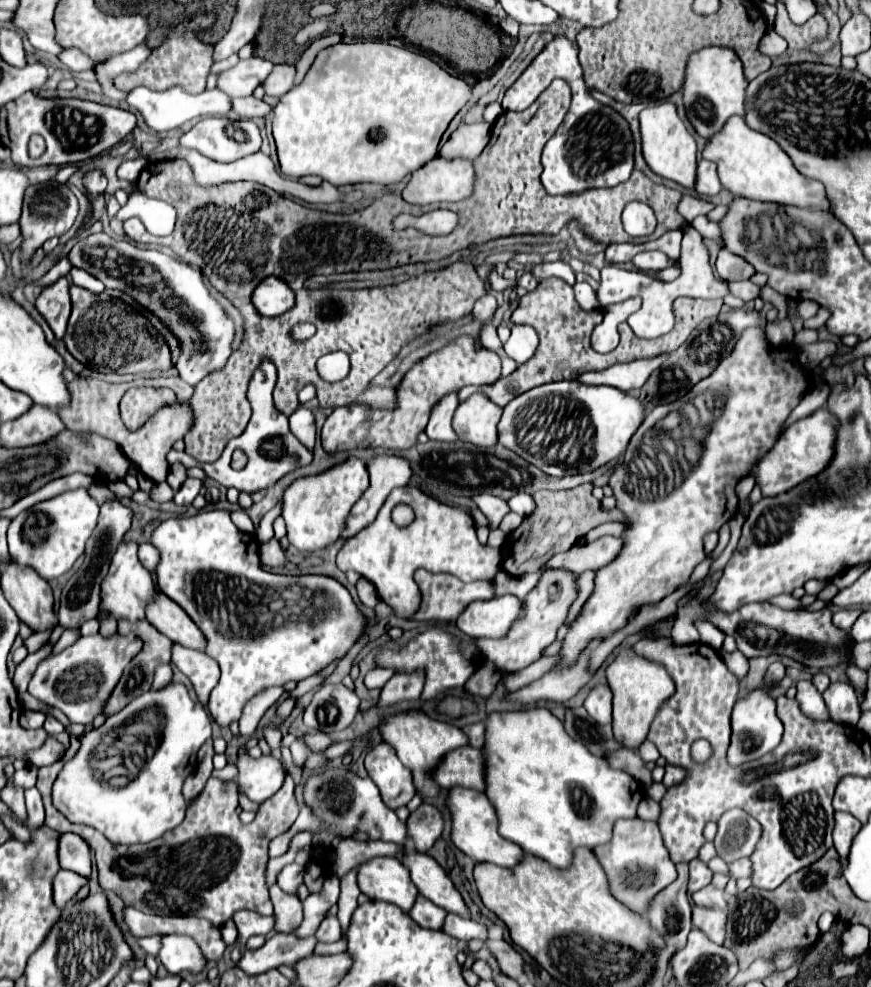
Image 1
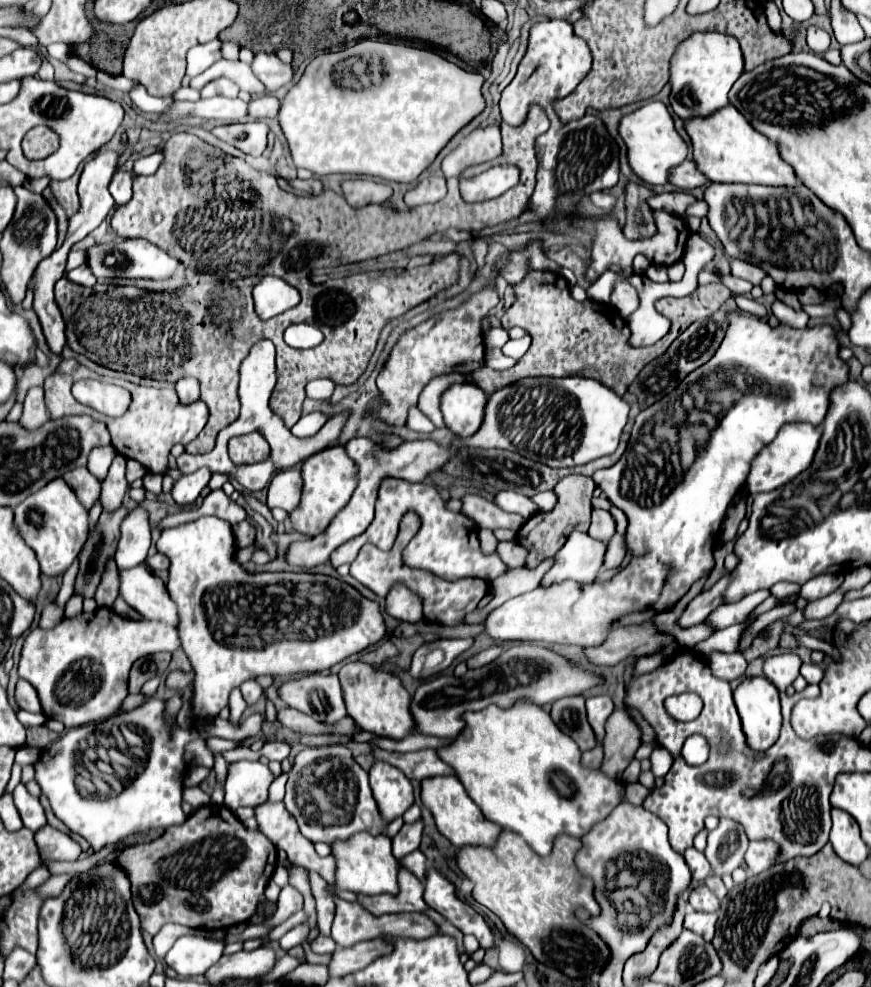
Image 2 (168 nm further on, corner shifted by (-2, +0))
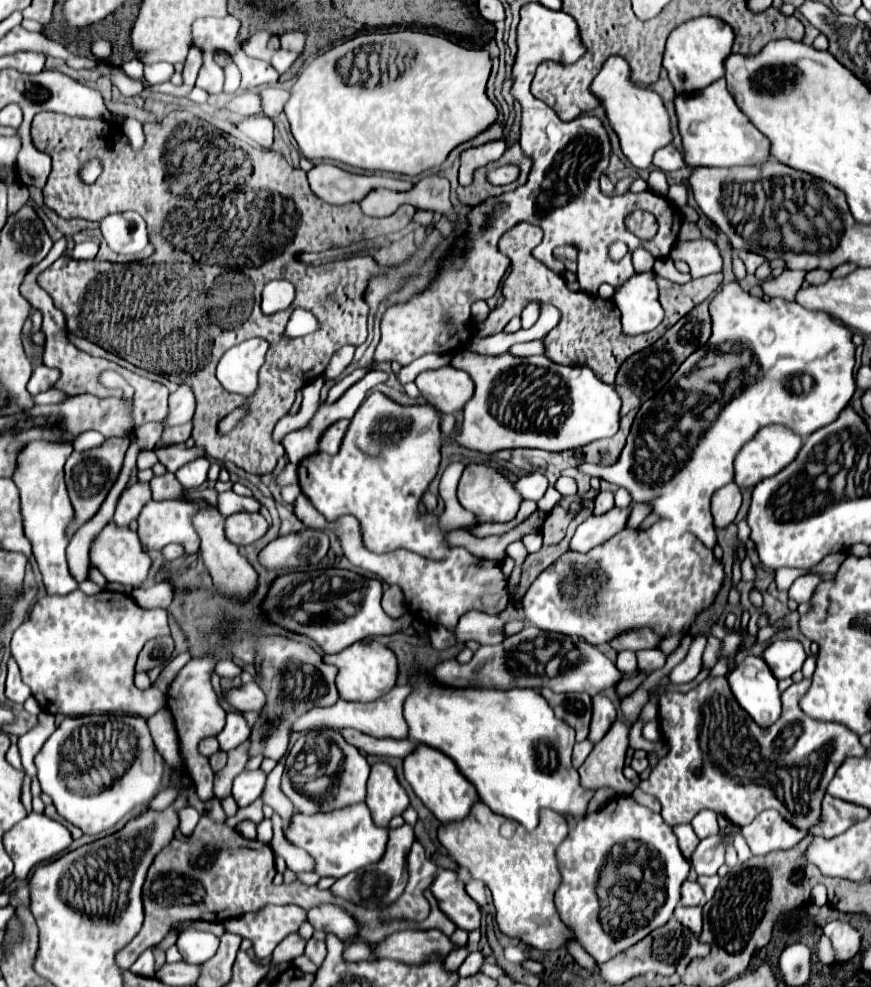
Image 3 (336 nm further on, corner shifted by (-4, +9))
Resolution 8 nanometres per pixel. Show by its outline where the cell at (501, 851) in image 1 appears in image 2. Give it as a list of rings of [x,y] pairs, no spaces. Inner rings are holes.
[[[457,776],[451,778],[427,778],[421,782],[423,790],[421,790],[421,800],[423,804],[433,812],[435,816],[435,824],[439,828],[439,832],[457,848],[465,848],[465,846],[483,846],[493,850],[499,834],[503,828],[499,828],[497,824],[493,824],[491,820],[487,820],[483,816],[483,812],[479,810],[479,806],[469,798],[467,790],[463,788],[461,780]]]

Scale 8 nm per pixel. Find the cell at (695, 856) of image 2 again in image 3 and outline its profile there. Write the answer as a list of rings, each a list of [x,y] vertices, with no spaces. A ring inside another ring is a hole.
[[[677,825],[677,829],[673,829],[673,831],[675,831],[677,839],[679,839],[679,849],[681,849],[683,857],[689,859],[691,853],[695,851],[697,843],[699,843],[699,837],[695,835],[695,831],[693,831],[691,825]]]

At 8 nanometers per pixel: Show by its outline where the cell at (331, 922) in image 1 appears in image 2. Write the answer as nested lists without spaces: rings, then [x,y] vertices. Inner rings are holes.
[[[317,936],[313,942],[311,942],[311,950],[315,952],[315,954],[331,954],[333,950],[337,948],[337,944],[335,944],[335,940],[331,938],[331,936]]]

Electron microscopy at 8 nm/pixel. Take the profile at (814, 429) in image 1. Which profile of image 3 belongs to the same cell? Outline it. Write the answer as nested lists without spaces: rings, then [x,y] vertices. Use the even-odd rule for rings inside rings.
[[[771,425],[761,429],[753,441],[749,441],[741,453],[737,453],[733,469],[735,469],[735,483],[739,487],[755,487],[759,481],[763,481],[765,477],[773,477],[777,475],[781,469],[785,469],[799,453],[803,445],[803,439],[799,435],[795,435],[791,429],[781,427],[781,425]]]

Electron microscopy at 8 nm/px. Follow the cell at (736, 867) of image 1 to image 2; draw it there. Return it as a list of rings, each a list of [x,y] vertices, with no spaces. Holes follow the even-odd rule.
[[[751,842],[749,850],[745,854],[745,864],[747,864],[749,872],[755,876],[755,874],[761,874],[771,868],[775,854],[777,854],[775,842]]]

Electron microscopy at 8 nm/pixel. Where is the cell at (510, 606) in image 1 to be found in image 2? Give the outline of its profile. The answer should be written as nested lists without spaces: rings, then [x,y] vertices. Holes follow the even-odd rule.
[[[653,554],[645,558],[631,560],[625,570],[613,576],[605,584],[579,586],[575,582],[553,584],[549,588],[537,588],[533,592],[521,594],[507,600],[503,606],[495,608],[483,622],[485,632],[495,640],[529,640],[545,644],[577,644],[577,646],[597,646],[605,640],[611,624],[633,610],[643,610],[649,602],[655,602],[663,590],[669,568],[661,564]]]

